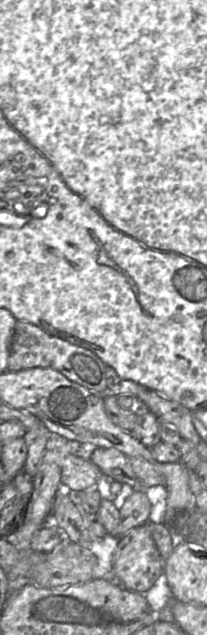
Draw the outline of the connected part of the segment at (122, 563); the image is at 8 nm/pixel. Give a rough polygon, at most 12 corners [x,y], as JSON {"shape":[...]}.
{"shape":[[148,523],[115,540],[112,576],[145,593],[164,572]]}

